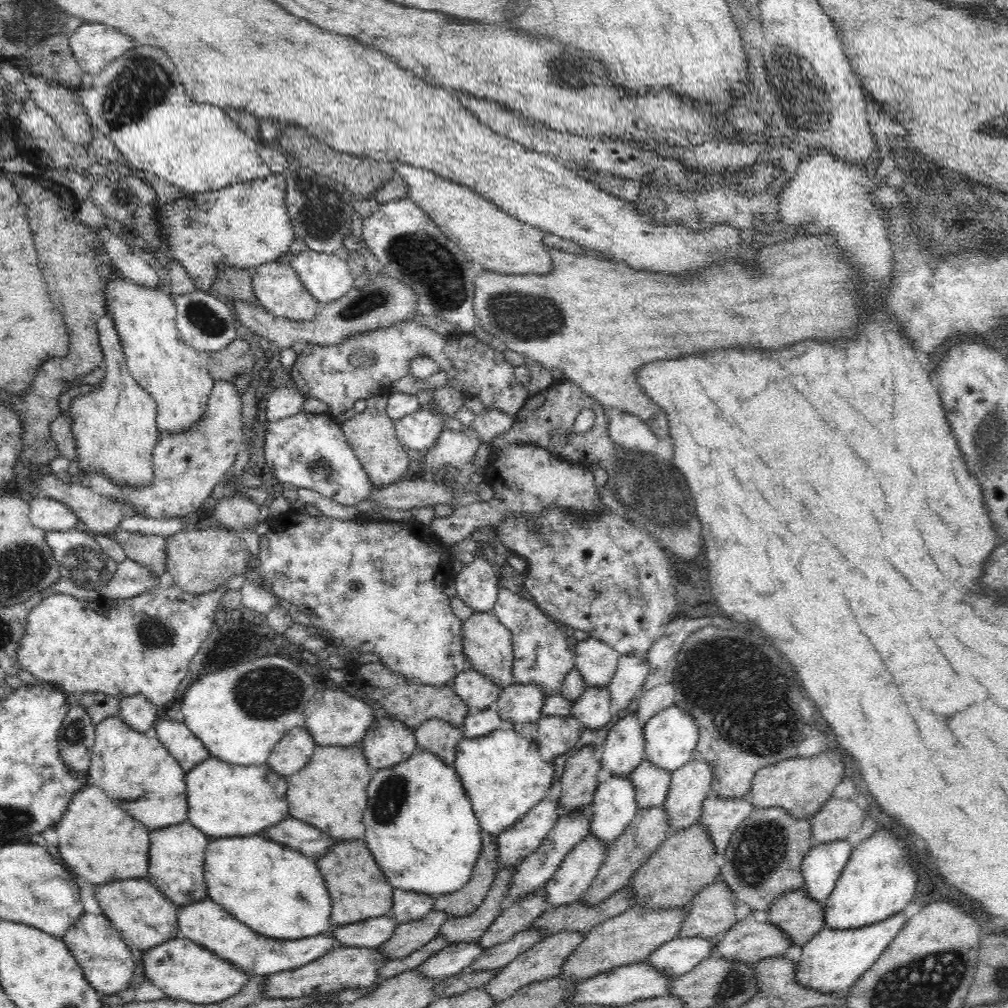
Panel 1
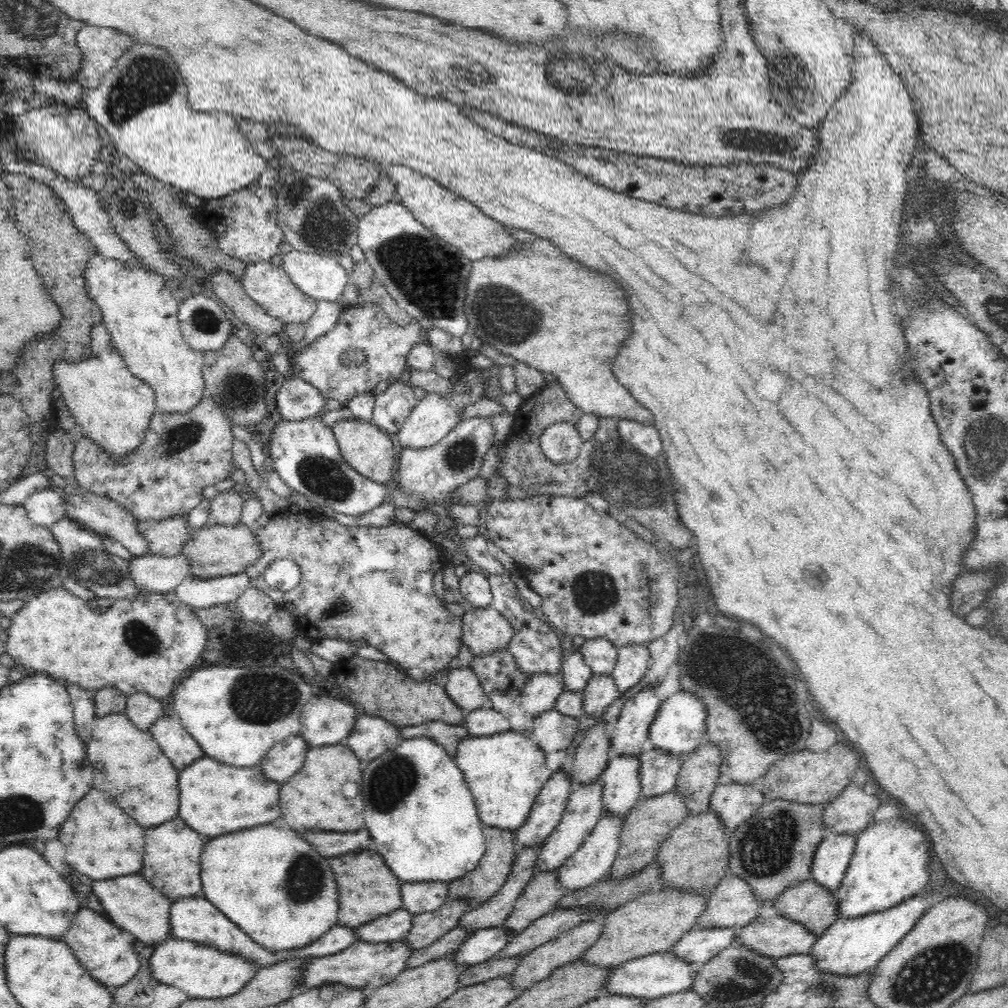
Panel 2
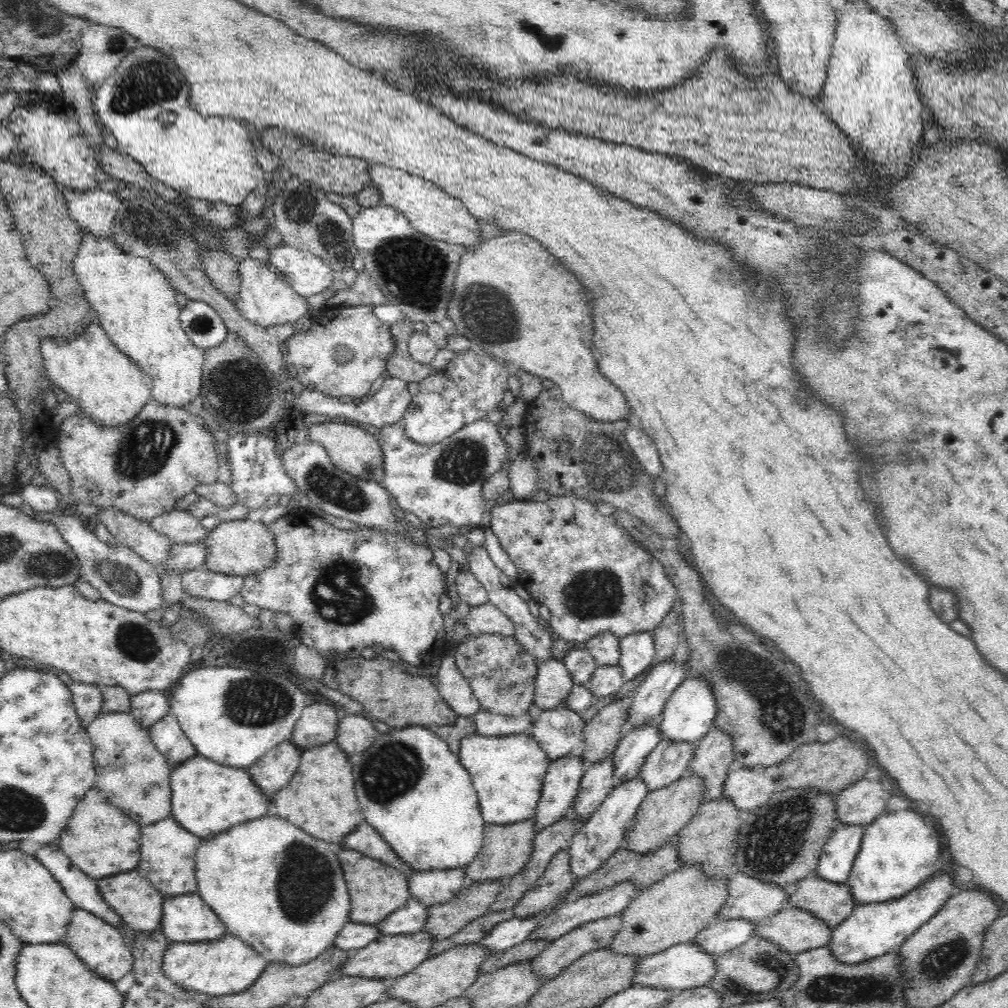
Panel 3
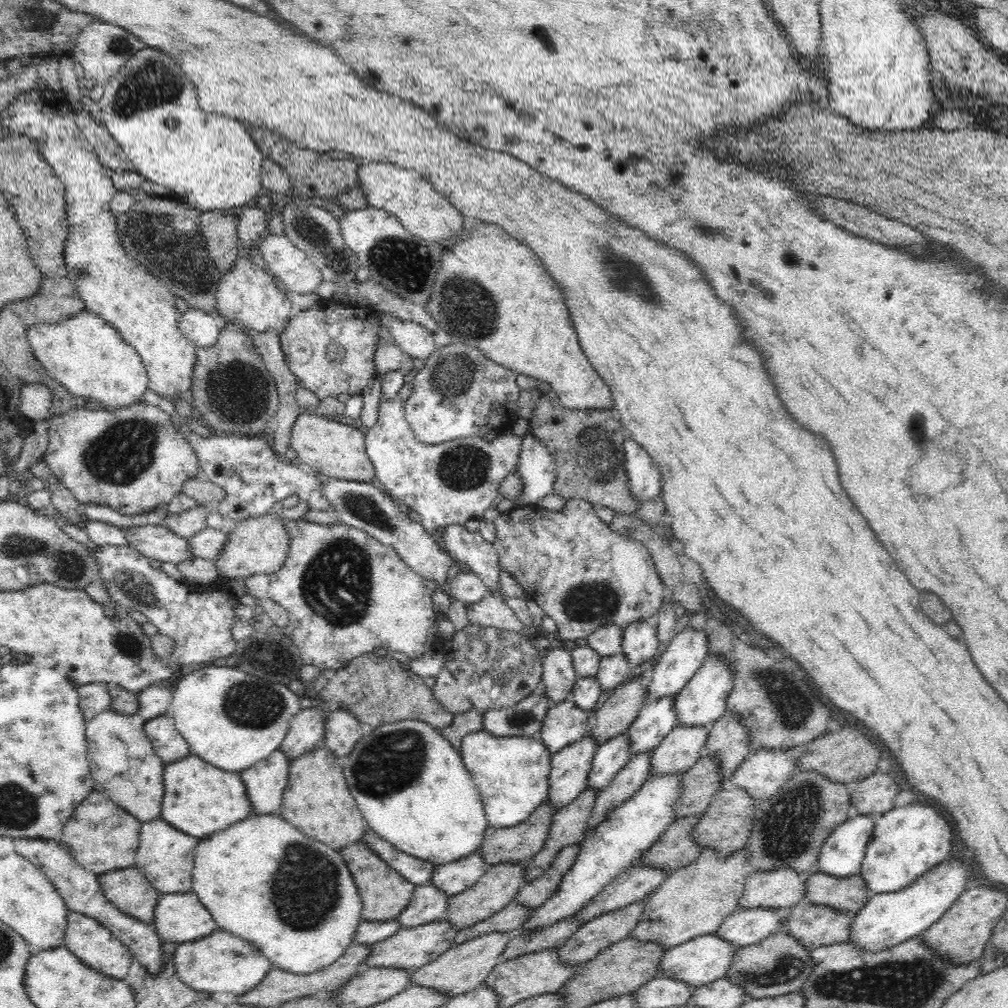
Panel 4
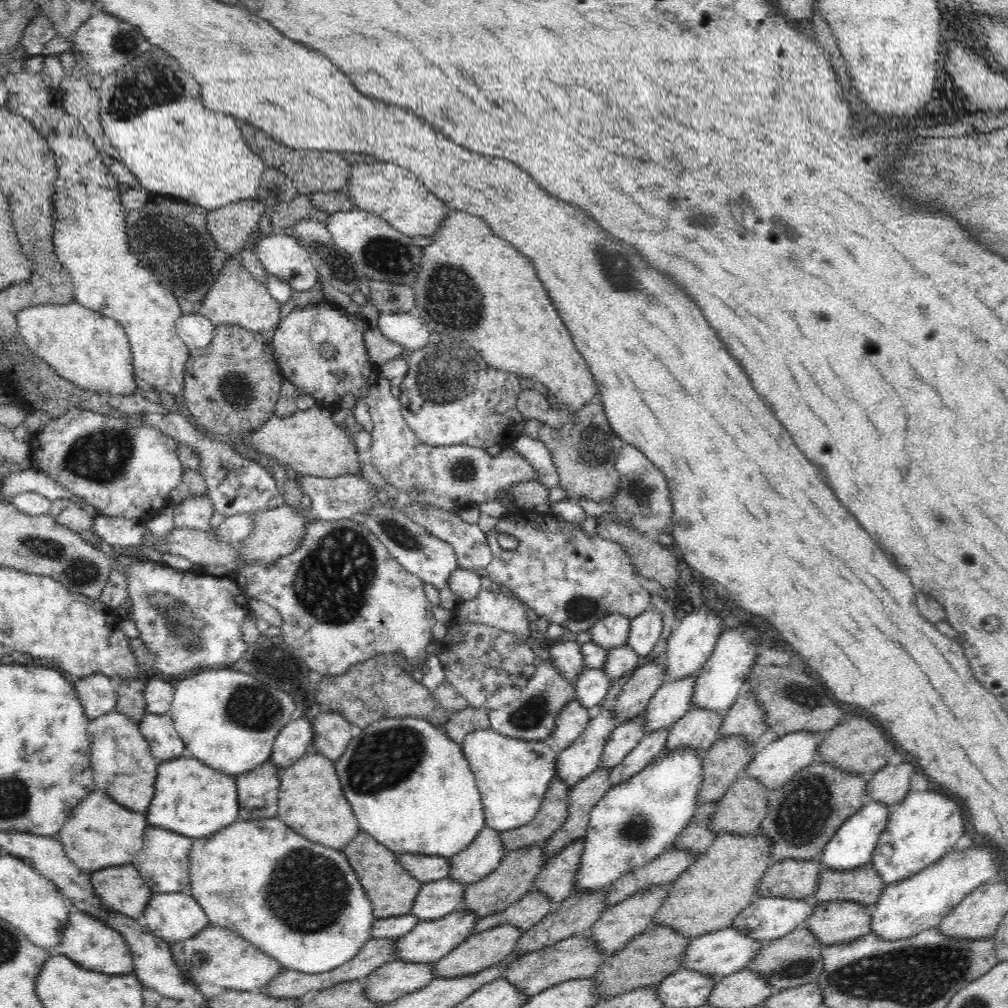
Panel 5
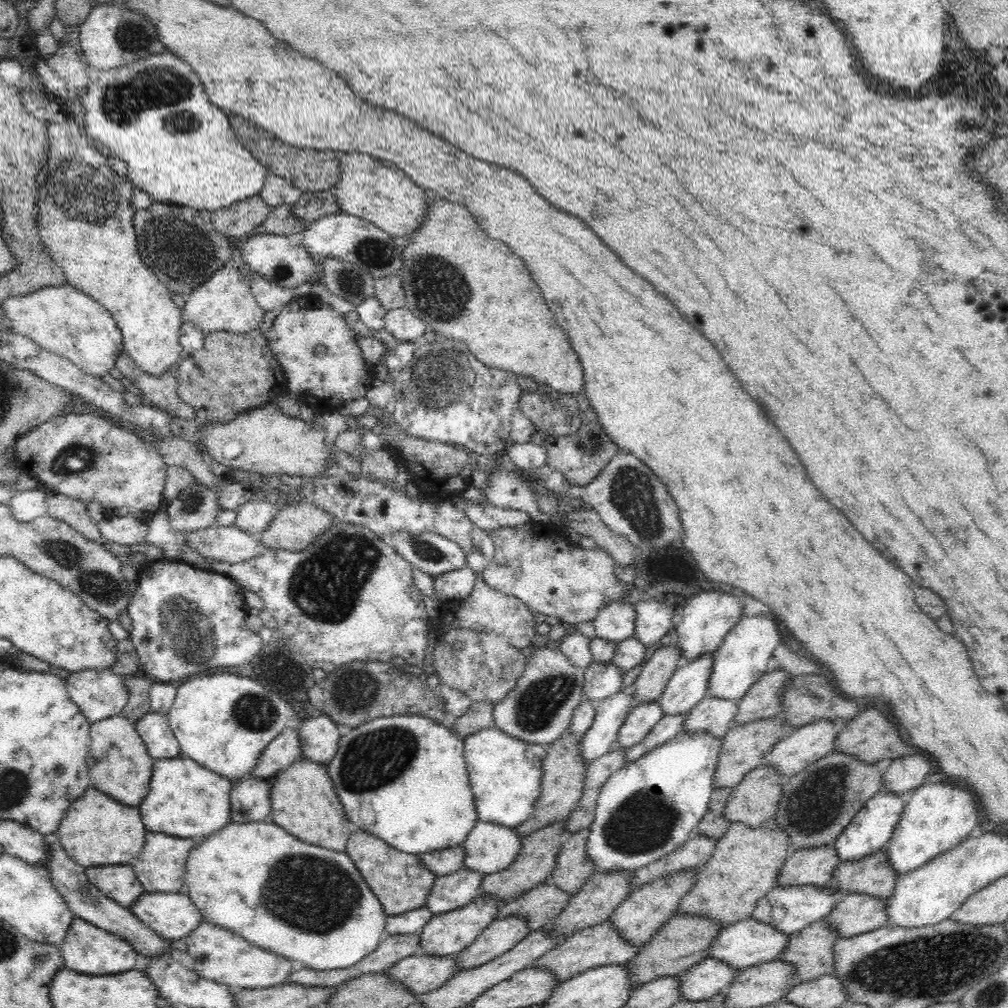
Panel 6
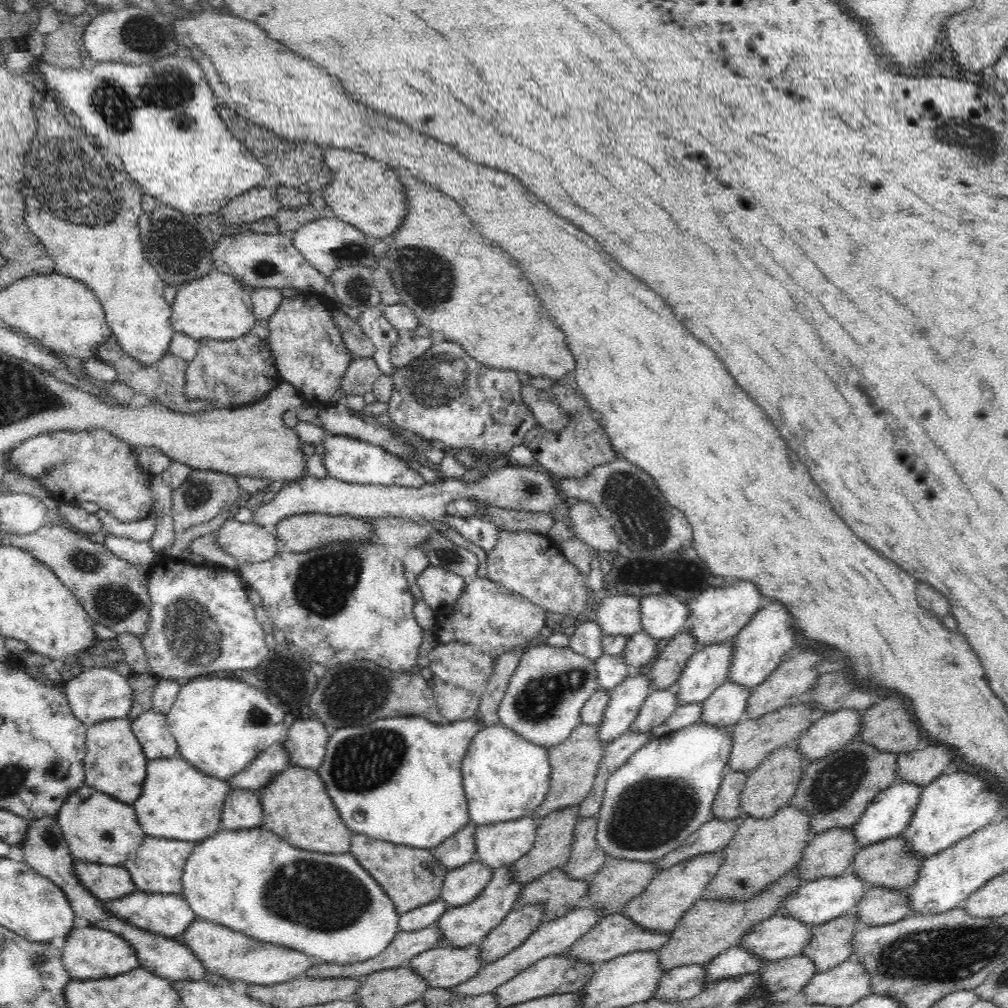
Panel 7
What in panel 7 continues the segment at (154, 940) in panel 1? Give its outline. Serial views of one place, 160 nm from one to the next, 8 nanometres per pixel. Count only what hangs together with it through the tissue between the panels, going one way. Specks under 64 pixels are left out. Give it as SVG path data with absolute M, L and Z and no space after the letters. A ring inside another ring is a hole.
M75 860L75 873L86 889L104 901L122 898L137 890L124 864L108 866Z

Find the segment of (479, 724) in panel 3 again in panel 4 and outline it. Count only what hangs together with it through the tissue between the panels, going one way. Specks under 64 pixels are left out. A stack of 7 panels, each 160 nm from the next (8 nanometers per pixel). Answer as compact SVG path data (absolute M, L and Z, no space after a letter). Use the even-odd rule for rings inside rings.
M540 684L534 692L510 708L486 711L483 716L483 730L499 737L537 737L551 708L543 689L544 684Z

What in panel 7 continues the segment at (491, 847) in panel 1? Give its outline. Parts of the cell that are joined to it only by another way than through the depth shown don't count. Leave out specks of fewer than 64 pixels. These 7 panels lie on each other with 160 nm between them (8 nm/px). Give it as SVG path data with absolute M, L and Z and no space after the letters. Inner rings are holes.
M580 723L564 742L549 747L548 758L551 766L550 788L544 802L538 806L532 817L538 821L550 812L580 804L592 790L604 746L598 737L598 725Z

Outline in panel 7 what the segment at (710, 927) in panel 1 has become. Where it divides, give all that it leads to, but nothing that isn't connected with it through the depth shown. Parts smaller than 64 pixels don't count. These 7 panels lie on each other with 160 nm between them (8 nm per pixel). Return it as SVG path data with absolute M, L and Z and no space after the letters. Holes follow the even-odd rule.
M834 827L811 836L802 860L795 867L802 882L840 876L860 849L856 843L853 828Z

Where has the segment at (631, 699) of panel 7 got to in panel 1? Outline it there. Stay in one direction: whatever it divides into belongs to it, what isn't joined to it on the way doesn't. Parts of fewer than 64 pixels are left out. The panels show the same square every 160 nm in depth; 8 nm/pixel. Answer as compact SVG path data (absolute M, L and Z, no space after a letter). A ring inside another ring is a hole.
M543 798L498 836L498 866L518 866L544 842L559 819L559 801Z

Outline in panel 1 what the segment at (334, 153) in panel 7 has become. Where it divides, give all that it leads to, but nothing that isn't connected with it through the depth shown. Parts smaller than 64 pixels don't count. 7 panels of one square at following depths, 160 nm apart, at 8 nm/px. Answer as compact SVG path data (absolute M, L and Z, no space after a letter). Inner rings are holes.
M397 162L393 165L397 177L405 180L408 199L415 202L434 221L434 225L442 231L454 244L464 250L466 256L474 264L481 265L484 269L502 274L546 274L552 268L552 259L548 245L544 245L542 237L548 232L536 227L516 221L495 204L488 202L486 198L477 192L470 190L466 184L456 184L447 178L438 176L430 170L418 168L406 163Z

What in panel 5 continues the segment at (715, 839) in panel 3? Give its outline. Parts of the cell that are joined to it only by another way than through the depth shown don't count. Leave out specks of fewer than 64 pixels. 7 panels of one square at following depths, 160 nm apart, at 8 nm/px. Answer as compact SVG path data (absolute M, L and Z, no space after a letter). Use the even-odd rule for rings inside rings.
M741 775L717 801L710 829L716 834L732 831L742 836L756 832L768 814L767 791L758 779Z

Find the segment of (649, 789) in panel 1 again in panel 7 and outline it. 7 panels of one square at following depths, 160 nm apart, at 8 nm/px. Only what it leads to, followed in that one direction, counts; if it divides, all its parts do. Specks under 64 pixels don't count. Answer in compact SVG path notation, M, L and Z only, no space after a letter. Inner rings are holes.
M727 680L702 702L701 722L732 728L738 724L741 714L746 710L751 691L734 681Z

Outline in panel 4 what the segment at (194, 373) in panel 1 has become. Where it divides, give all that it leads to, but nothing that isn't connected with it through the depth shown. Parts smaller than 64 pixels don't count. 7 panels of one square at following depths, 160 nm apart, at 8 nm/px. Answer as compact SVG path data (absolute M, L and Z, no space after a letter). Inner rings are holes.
M38 86L14 98L8 107L2 110L1 120L6 130L28 135L34 141L42 158L54 169L64 185L65 213L69 226L63 257L69 276L75 282L77 293L85 302L85 308L108 321L110 325L114 325L116 331L122 335L122 339L136 349L146 368L150 390L162 397L174 397L178 392L191 390L194 364L197 359L196 346L182 336L178 329L178 317L182 313L183 305L172 296L165 284L160 284L160 280L150 269L135 261L122 247L118 239L117 217L110 213L110 200L117 189L112 185L110 172L106 175L105 166L100 163L92 146L78 129L75 112L74 108L70 110L62 94L55 94L55 91L48 89L47 86Z

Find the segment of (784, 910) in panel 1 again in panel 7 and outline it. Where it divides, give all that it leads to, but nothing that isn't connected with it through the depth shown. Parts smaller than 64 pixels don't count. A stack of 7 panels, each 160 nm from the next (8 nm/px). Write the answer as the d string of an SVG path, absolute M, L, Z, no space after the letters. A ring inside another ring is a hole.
M903 835L887 838L882 842L860 848L852 860L852 869L866 886L880 886L887 889L903 889L906 890L916 884L918 880L918 872L922 868L922 857L914 855L910 851L910 847L906 845L907 841Z

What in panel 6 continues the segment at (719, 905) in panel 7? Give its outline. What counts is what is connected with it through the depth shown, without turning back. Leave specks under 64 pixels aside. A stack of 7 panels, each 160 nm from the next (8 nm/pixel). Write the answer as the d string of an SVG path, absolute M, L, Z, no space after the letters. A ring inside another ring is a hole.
M677 913L654 934L654 938L650 938L650 942L642 944L640 952L632 960L624 963L628 969L630 981L640 986L663 976L682 975L688 972L694 964L706 957L706 952L710 950L712 942L720 934L720 930L726 927L726 925L716 923L710 917Z

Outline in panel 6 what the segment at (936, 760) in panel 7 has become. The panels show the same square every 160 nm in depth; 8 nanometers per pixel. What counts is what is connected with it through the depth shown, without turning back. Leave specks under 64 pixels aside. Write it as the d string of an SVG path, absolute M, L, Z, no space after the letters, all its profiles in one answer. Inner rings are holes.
M922 754L901 756L892 760L882 774L882 788L898 795L916 789L924 784L928 774L932 773L932 760Z

